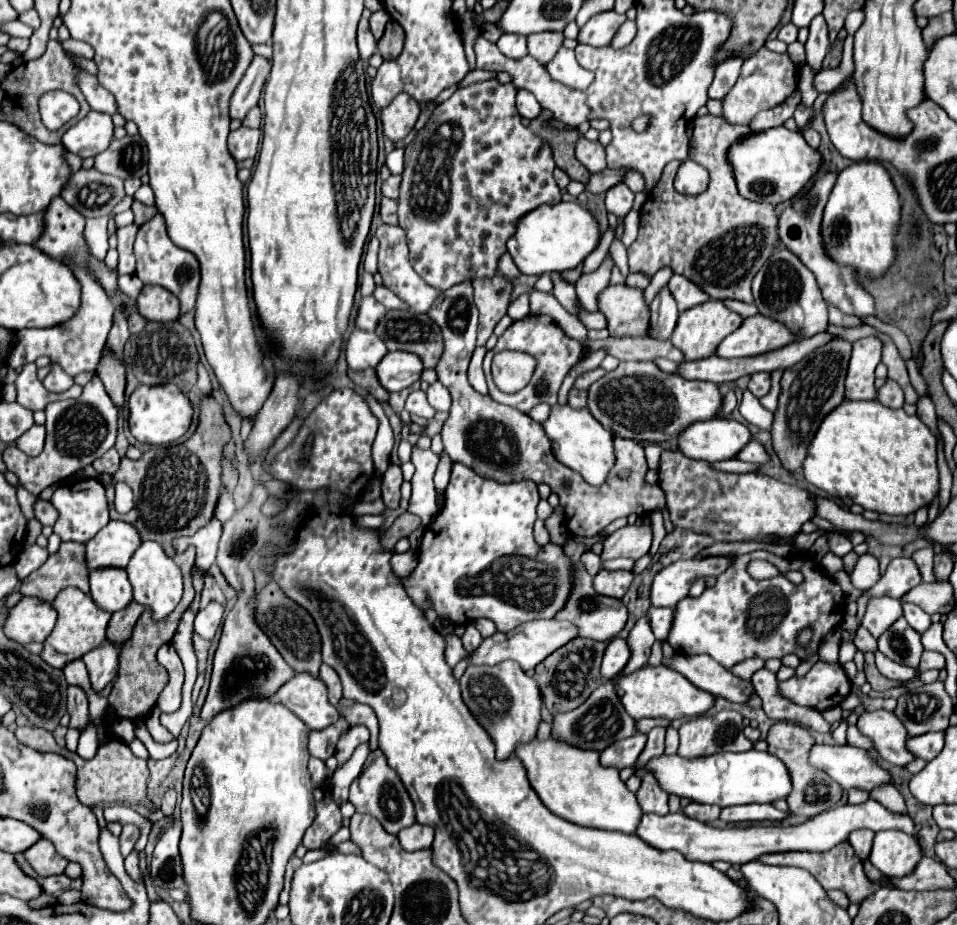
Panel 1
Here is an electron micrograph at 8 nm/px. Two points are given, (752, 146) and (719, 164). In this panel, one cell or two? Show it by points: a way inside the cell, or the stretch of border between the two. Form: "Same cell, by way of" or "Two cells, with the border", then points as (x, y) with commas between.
Two cells, with the border (753, 133), (729, 149), (728, 160), (731, 160), (733, 166), (738, 192), (744, 198), (752, 200), (752, 202), (775, 205)

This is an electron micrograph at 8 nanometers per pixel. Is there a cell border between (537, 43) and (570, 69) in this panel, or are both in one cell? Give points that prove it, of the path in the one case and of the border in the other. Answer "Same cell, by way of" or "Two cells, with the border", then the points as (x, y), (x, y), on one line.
Two cells, with the border (546, 67), (553, 60), (553, 57), (556, 56), (556, 54), (562, 49), (563, 46)

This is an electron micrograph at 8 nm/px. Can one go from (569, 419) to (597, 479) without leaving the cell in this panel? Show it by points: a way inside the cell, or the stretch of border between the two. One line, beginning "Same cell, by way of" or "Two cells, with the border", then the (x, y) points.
Same cell, by way of (594, 471)

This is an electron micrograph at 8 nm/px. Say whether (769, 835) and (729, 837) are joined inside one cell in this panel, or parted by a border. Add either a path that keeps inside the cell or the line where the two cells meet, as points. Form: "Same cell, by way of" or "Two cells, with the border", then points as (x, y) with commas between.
Same cell, by way of (749, 841)

